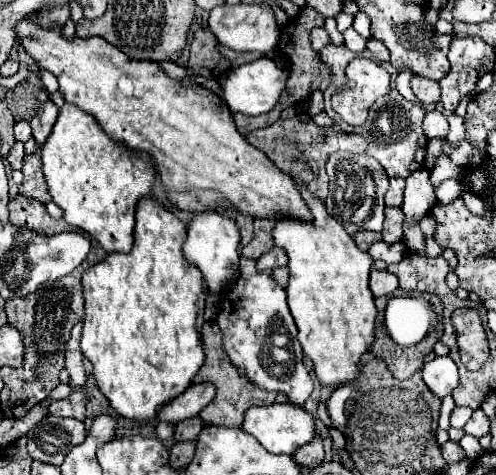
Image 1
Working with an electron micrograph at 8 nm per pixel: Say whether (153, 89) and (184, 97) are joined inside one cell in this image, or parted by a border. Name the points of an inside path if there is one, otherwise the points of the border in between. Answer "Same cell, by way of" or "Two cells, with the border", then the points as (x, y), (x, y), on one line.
Same cell, by way of (169, 98)

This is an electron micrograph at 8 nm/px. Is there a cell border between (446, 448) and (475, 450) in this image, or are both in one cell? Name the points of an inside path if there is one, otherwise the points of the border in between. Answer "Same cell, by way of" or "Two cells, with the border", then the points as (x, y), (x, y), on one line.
Two cells, with the border (459, 442), (459, 444), (463, 447), (464, 451), (466, 452), (466, 458)

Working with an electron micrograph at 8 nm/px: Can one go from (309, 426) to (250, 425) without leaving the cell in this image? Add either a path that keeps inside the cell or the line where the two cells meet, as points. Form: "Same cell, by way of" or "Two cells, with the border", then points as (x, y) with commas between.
Same cell, by way of (263, 426), (250, 426)

